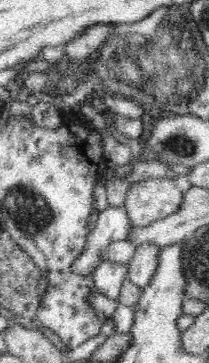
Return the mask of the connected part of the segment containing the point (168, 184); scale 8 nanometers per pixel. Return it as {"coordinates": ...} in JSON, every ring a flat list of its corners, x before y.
{"coordinates":[[147,178,135,182,127,190,123,205,127,209,131,225,143,227,179,210,183,196,174,178]]}

